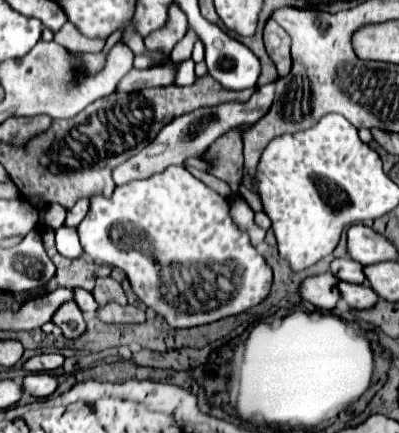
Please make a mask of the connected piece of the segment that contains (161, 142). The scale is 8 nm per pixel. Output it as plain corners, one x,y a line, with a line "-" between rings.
275,83
265,85
265,87
257,87
253,97
249,101
245,101
245,103
223,103
223,105
219,105
215,109
197,109
197,111
185,115
185,117
173,119
169,125
165,125
161,129
161,133
155,137
153,143
149,143
141,153
127,159
125,163
121,163
113,171
115,183
123,185
123,183
129,183
133,179
147,179
153,173
161,173
169,165
183,165
187,157
203,153
217,137
221,137
229,129
257,123
271,109
273,99
275,99

